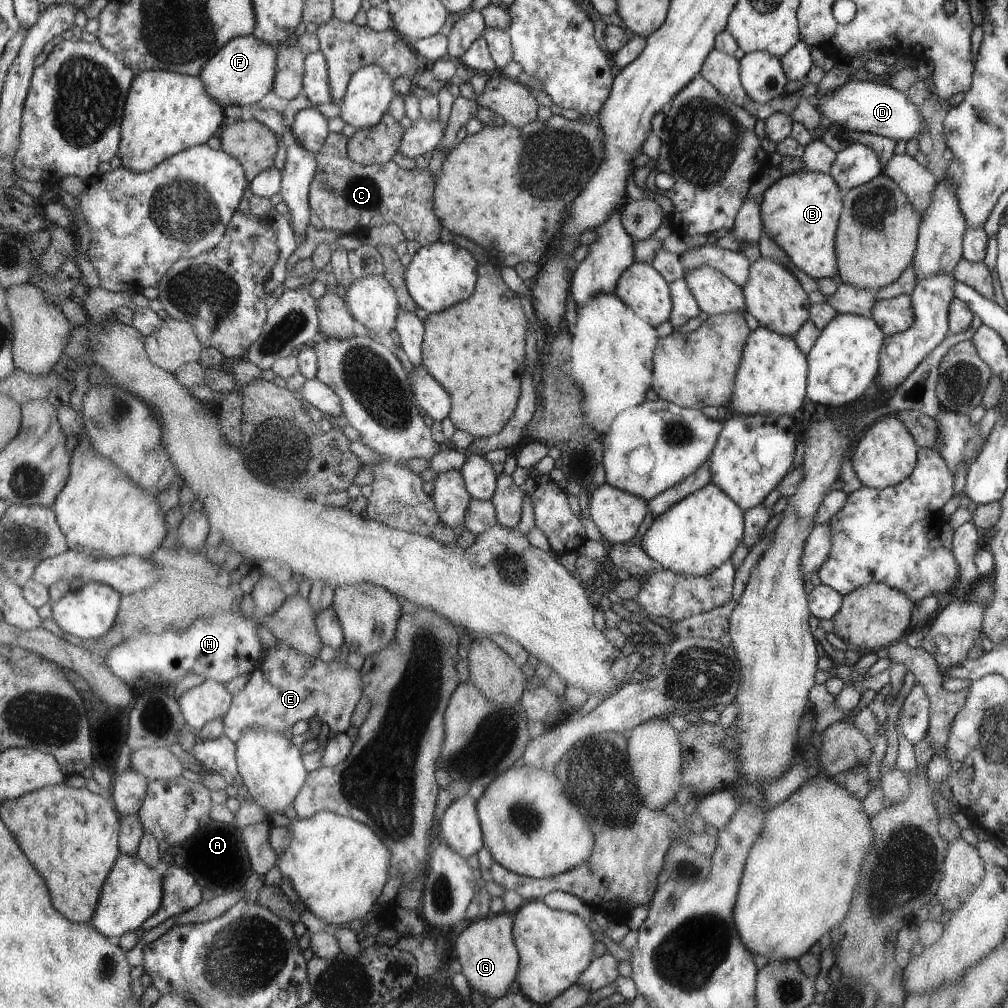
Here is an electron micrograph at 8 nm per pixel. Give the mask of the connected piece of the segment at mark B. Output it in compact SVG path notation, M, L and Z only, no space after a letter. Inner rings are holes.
M805 168L781 176L760 198L762 230L787 254L792 263L812 279L837 277L838 263L834 236L842 212L842 190L832 176Z

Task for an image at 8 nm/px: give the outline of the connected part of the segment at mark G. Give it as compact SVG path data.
M502 910L465 924L454 942L455 956L461 966L460 973L466 978L471 990L477 990L489 1001L505 995L509 984L517 976L519 959L514 936L511 936L511 930L514 930L511 928L511 915Z

